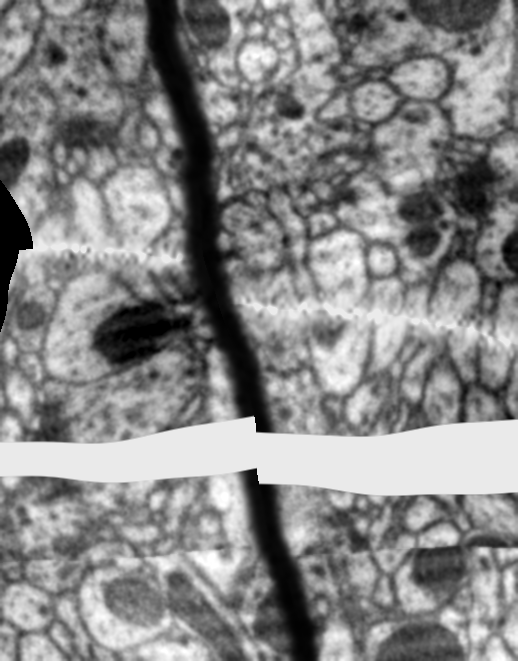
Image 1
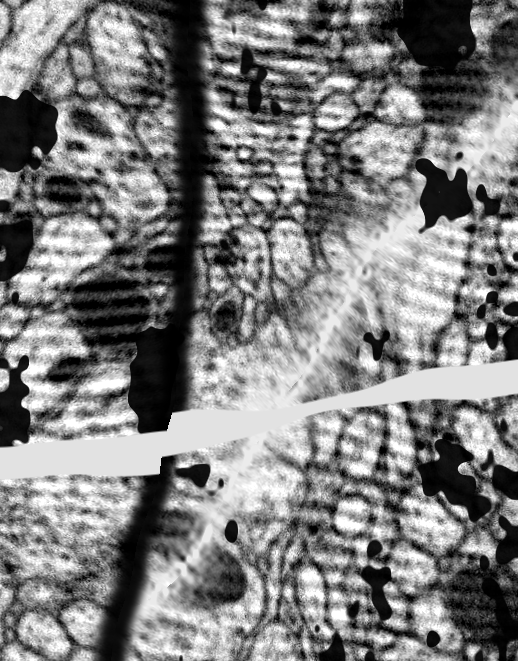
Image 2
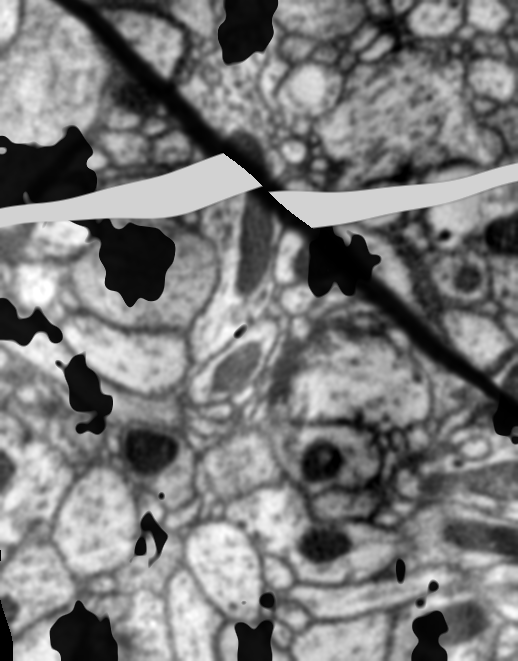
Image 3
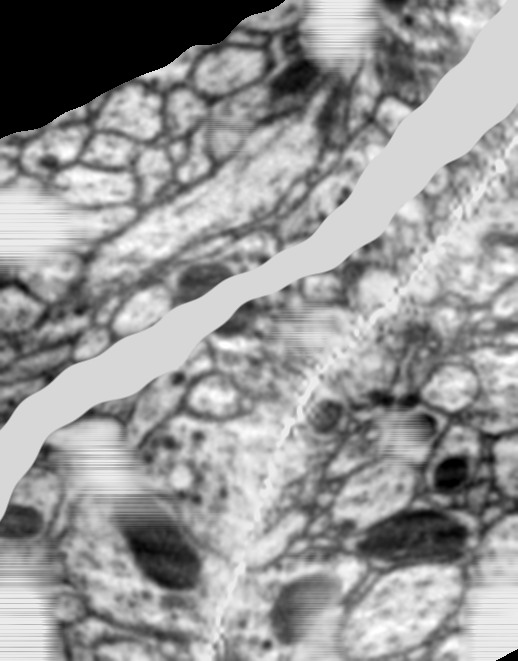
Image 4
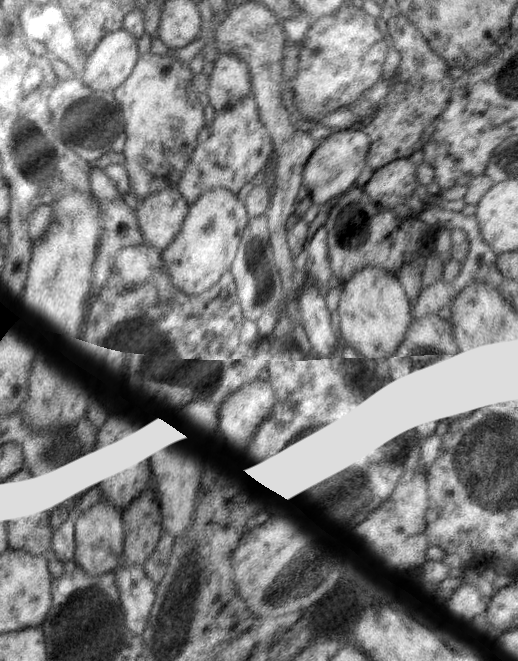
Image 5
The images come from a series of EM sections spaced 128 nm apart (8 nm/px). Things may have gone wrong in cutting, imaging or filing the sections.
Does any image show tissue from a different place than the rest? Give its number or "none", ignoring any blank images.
3

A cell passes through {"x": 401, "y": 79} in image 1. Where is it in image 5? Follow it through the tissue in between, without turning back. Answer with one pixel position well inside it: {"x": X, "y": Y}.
{"x": 113, "y": 59}

